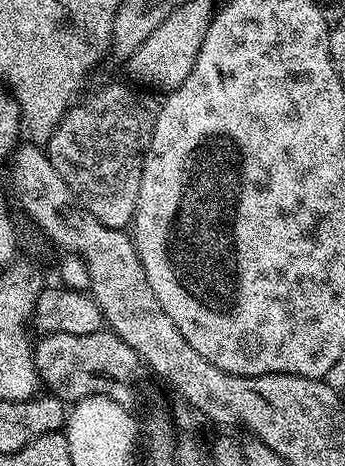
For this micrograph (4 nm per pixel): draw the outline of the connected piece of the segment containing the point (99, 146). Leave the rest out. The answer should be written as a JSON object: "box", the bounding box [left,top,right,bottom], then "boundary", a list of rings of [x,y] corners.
{"box":[46,83,158,230],"boundary":[[[132,83],[126,85],[104,85],[96,89],[84,102],[73,104],[65,113],[59,125],[47,134],[46,152],[54,171],[62,175],[62,183],[74,191],[80,206],[98,223],[111,229],[127,230],[132,224],[132,216],[136,213],[138,203],[138,187],[142,179],[144,155],[148,152],[148,144],[154,131],[158,101],[151,92]]]}

